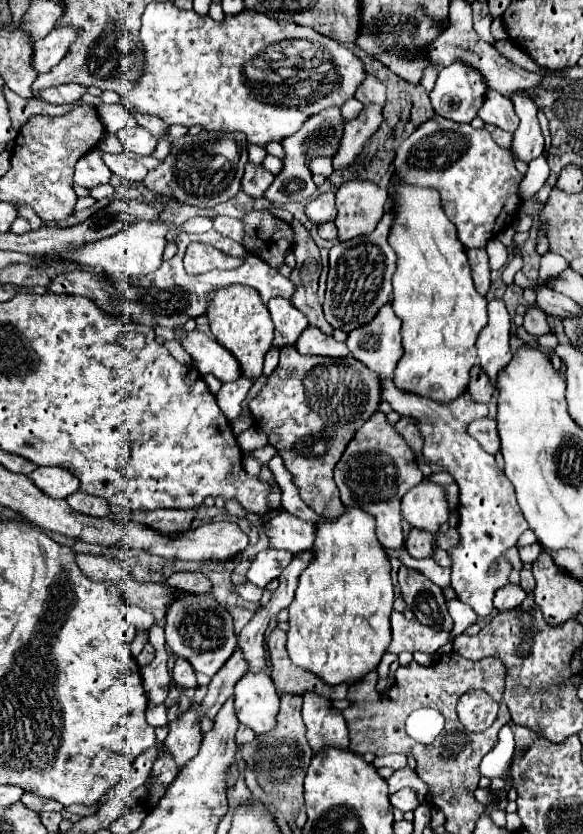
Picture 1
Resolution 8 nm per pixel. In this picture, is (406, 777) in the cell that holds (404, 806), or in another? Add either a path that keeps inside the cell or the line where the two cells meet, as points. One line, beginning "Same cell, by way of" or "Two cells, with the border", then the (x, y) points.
Two cells, with the border (389, 795), (393, 795), (394, 793), (397, 793), (399, 790), (402, 790), (403, 788), (412, 788), (417, 793), (417, 798), (420, 800), (421, 804)

